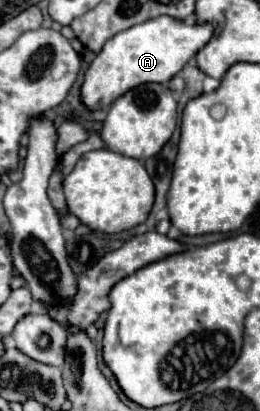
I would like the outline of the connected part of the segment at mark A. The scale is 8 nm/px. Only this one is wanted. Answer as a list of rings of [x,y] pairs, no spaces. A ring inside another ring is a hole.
[[[154,17],[150,21],[138,23],[122,33],[116,33],[106,41],[104,49],[90,63],[84,83],[82,83],[82,101],[90,109],[100,109],[116,101],[122,93],[142,85],[142,83],[166,83],[210,41],[214,35],[214,23],[194,23],[178,21],[174,17]]]

